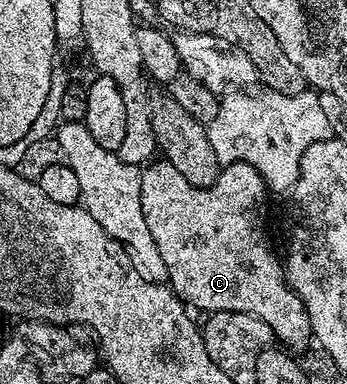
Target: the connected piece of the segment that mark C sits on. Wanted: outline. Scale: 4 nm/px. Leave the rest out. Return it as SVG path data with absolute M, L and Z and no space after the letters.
M149 162L140 173L142 217L146 217L146 226L150 229L150 237L154 237L154 245L158 245L158 253L162 253L162 261L166 261L167 282L172 292L180 297L181 303L192 309L197 307L203 313L237 311L258 317L270 325L273 336L279 342L281 339L289 352L307 352L314 336L302 301L288 297L284 307L279 307L284 291L286 295L286 276L281 260L272 256L272 247L264 232L266 188L263 177L249 164L231 163L221 170L216 183L209 188L195 188L170 163L156 162Z

